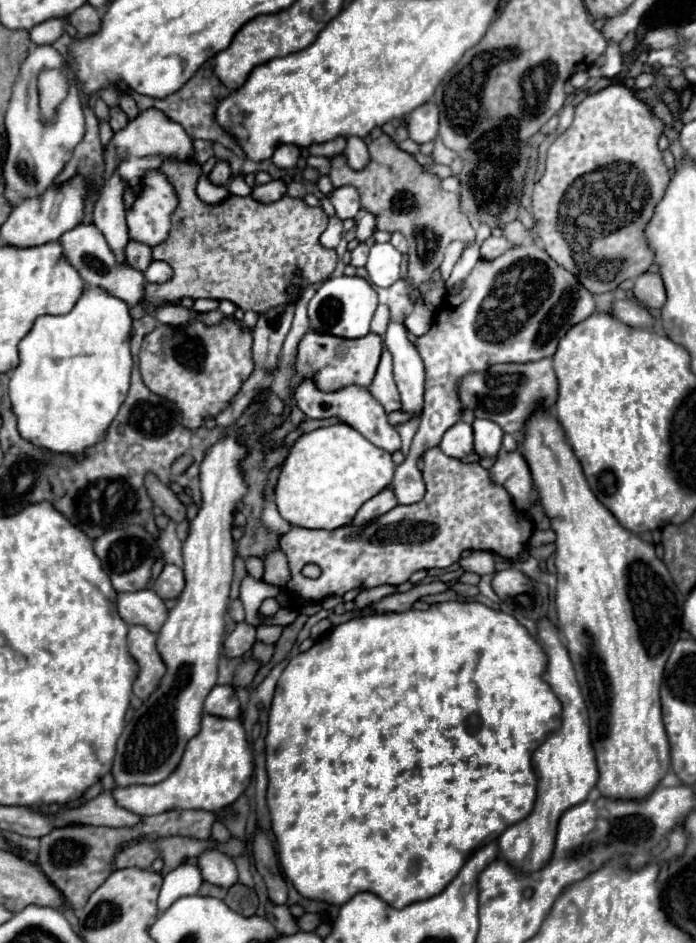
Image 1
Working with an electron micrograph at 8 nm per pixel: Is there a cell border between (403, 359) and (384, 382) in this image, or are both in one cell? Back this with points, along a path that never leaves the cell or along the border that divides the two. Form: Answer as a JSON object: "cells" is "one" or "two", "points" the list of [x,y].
{"cells":"two","points":[[384,346],[387,347],[387,349],[389,349],[391,355],[393,356],[393,377],[395,383],[397,384],[397,389],[399,392],[401,410]]}

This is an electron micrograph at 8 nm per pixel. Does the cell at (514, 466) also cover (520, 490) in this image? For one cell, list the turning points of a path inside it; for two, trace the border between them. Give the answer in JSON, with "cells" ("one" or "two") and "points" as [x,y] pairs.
{"cells":"one","points":[[525,476]]}

